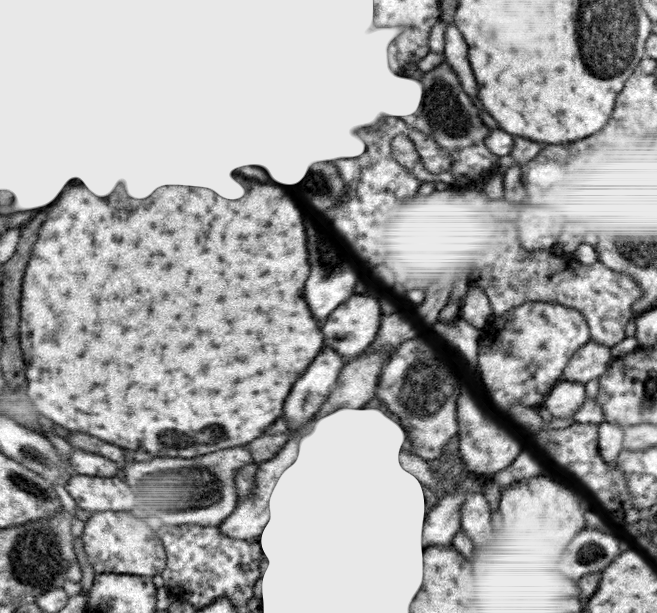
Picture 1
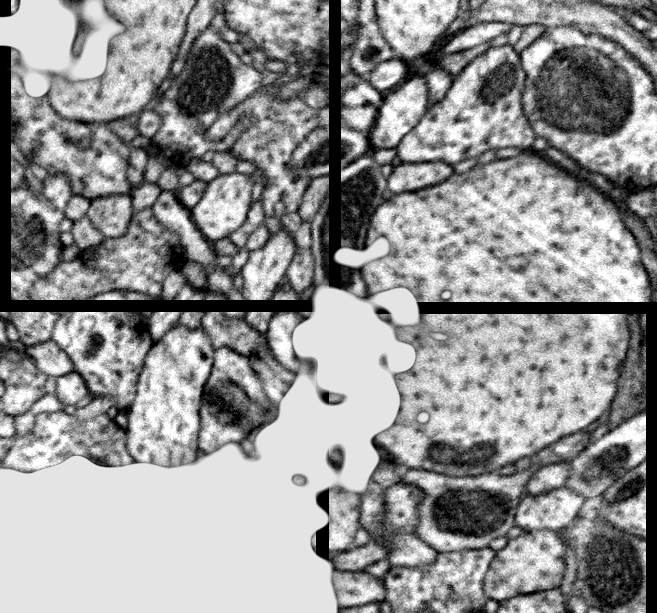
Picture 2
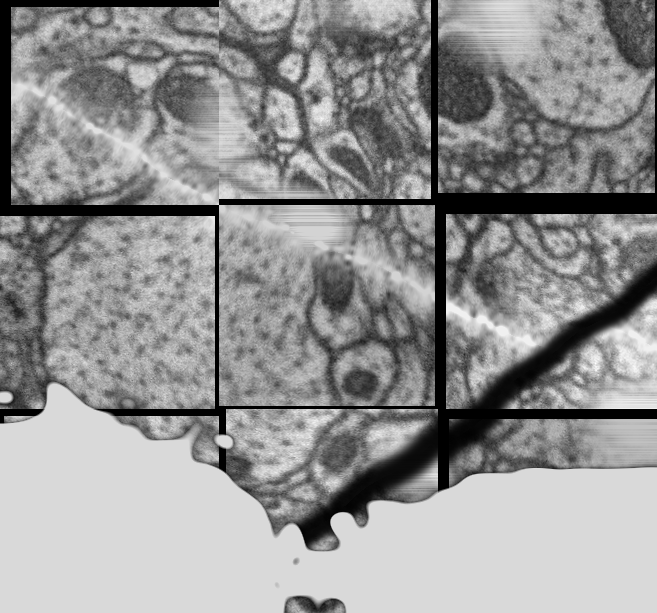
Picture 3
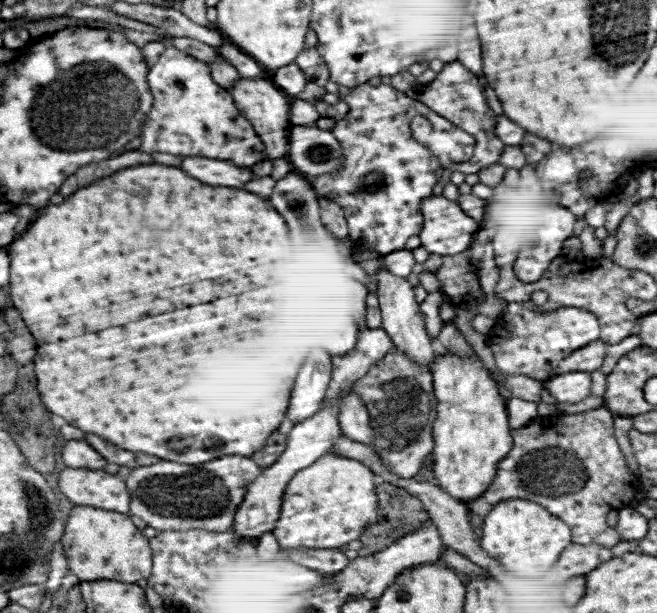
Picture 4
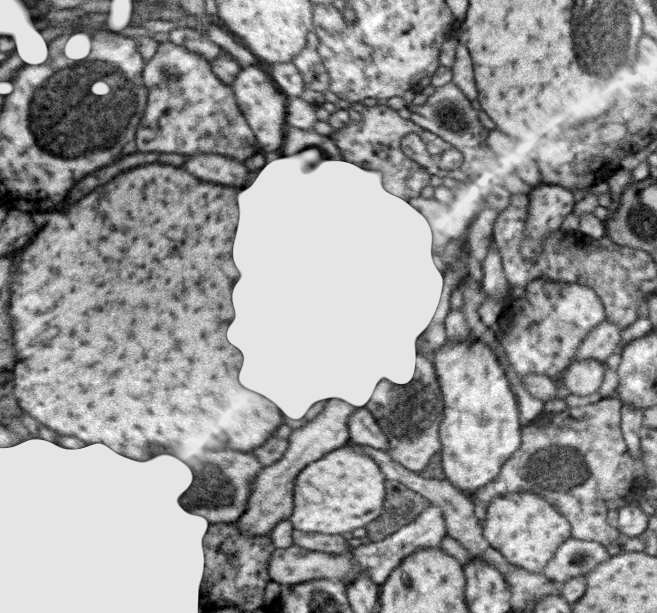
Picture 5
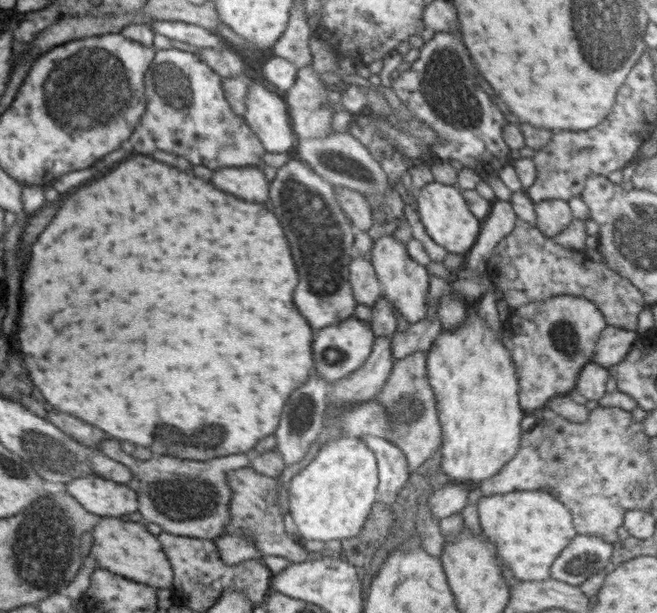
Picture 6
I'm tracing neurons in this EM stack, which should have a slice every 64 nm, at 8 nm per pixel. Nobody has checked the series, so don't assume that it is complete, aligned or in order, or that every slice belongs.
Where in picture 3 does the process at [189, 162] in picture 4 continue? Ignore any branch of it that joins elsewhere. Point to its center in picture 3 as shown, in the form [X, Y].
[267, 175]

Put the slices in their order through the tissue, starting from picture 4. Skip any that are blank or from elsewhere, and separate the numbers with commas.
4, 5, 1, 2, 6, 3

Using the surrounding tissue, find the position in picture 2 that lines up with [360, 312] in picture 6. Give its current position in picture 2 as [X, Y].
[304, 295]

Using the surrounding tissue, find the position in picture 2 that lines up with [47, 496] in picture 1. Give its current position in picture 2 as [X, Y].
[602, 508]

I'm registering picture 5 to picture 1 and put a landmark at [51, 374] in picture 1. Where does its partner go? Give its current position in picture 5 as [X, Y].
[38, 372]

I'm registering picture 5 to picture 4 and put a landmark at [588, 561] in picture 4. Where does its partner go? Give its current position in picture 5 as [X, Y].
[584, 560]

